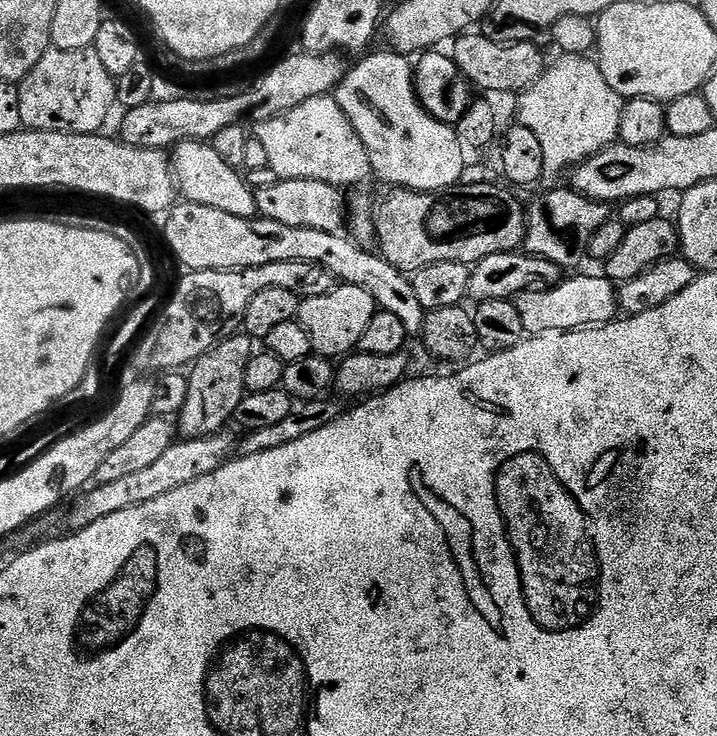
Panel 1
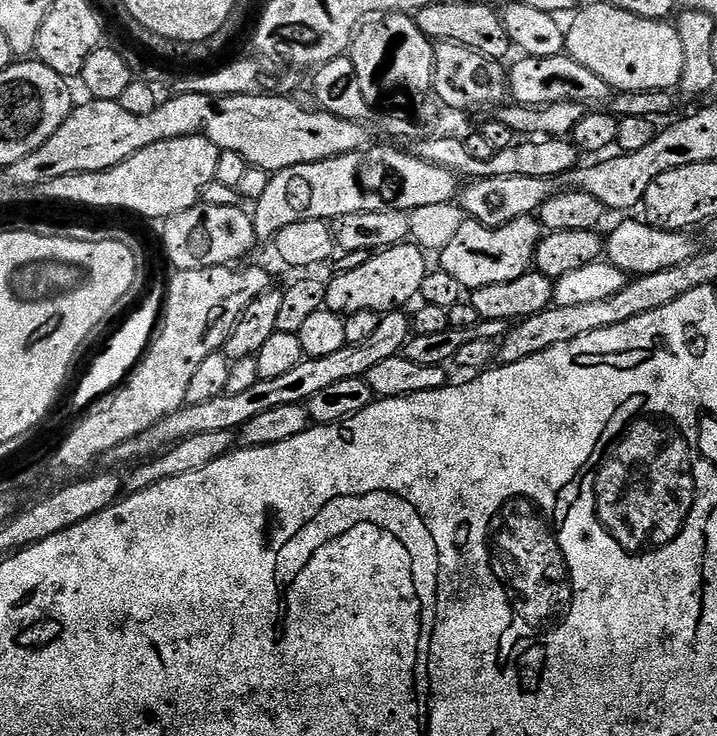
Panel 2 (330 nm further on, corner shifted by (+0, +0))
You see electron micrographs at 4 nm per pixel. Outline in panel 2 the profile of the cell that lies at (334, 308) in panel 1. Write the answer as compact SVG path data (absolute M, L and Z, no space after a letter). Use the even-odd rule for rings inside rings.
M405 242L377 251L369 255L367 262L345 273L336 272L333 280L327 281L326 307L330 312L337 312L345 317L350 314L358 314L358 310L370 310L371 312L386 313L403 309L404 304L414 301L420 295L422 278L430 270L429 257L423 248L418 245Z

